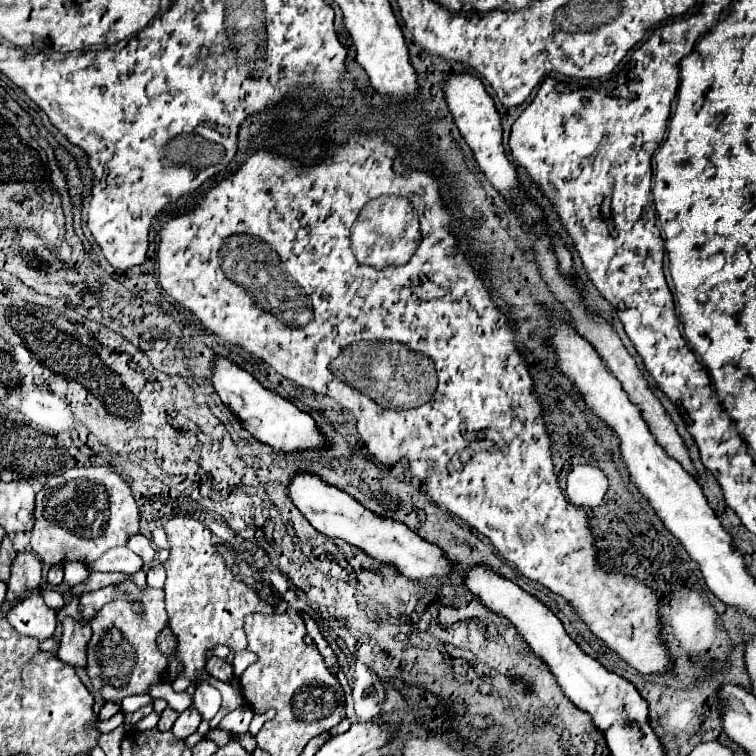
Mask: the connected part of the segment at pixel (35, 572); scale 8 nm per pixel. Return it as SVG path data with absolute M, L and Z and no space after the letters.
M20 552L16 554L10 570L10 580L8 580L8 600L20 600L24 598L26 590L36 590L40 586L42 578L42 564L32 552Z

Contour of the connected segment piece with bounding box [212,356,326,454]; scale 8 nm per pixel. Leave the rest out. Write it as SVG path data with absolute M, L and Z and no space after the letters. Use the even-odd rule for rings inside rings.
M216 356L212 366L212 384L224 406L228 406L232 414L240 420L242 428L246 428L260 442L270 444L274 450L282 450L284 454L300 452L306 448L312 448L314 452L326 450L326 438L316 428L310 414L300 412L292 402L288 402L280 394L266 390L252 374L242 370L232 360Z

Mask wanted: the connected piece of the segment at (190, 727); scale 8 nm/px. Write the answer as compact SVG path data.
M192 706L192 708L188 708L186 712L182 712L182 714L178 716L178 720L176 720L174 726L172 726L172 734L174 734L176 738L182 738L182 740L184 740L184 738L190 736L192 732L196 732L200 720L202 720L200 712Z

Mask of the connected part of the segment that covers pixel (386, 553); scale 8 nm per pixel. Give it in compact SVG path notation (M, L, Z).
M298 470L288 486L288 496L318 532L358 546L368 556L376 556L376 560L382 560L384 564L394 564L400 570L400 574L404 574L408 580L426 580L432 576L444 578L450 576L450 572L454 570L454 564L450 564L446 556L442 556L442 550L438 546L422 540L402 522L374 516L370 510L362 508L362 504L358 504L350 494L342 492L332 484L326 484L320 476L312 472Z

